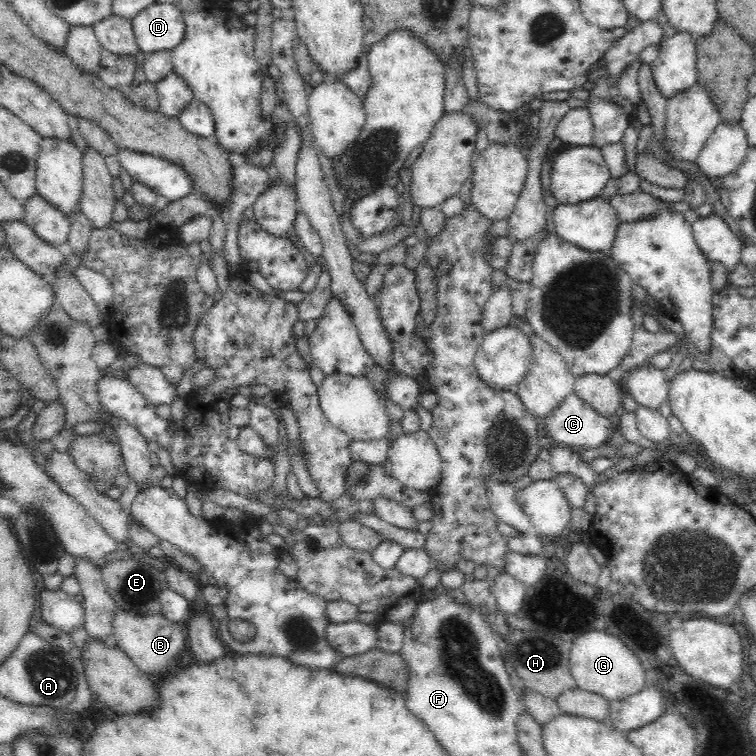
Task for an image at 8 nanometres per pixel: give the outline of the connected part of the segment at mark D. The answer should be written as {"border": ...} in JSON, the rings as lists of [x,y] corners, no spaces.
{"border":[[[170,3],[149,4],[131,18],[137,47],[143,53],[171,50],[185,31],[181,12]]]}

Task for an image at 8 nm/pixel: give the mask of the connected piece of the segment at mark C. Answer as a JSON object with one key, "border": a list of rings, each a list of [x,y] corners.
{"border":[[[574,392],[545,420],[546,429],[558,445],[573,449],[578,446],[590,450],[598,448],[617,428],[607,416],[580,400]]]}

